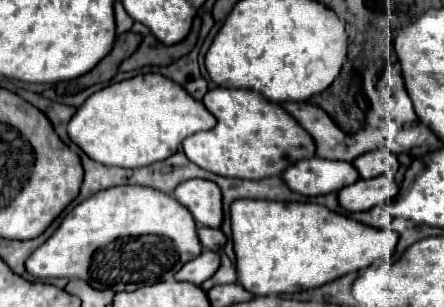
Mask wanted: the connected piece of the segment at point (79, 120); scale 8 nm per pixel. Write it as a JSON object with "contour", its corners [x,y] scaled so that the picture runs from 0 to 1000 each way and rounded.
{"contour":[[[313,241],[291,261],[250,274],[214,300],[209,313],[200,313],[155,397],[155,443],[200,515],[236,541],[318,547],[318,541],[336,541],[345,528],[381,515],[421,443],[453,423],[475,423],[484,404],[489,391],[480,384],[480,371],[471,371],[471,358],[462,358],[457,332],[439,326],[399,267],[363,241]]]}

